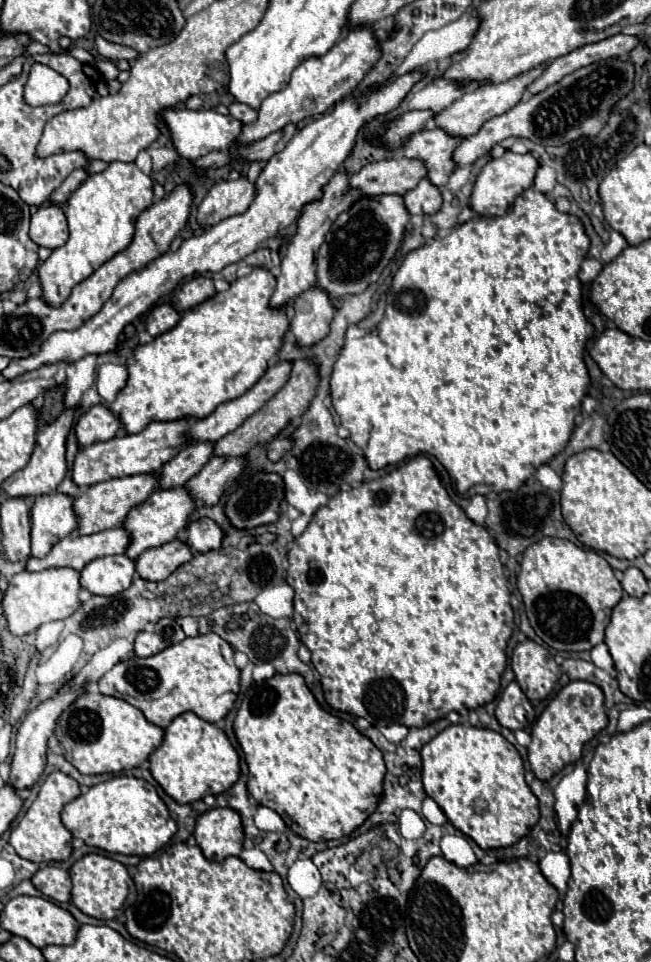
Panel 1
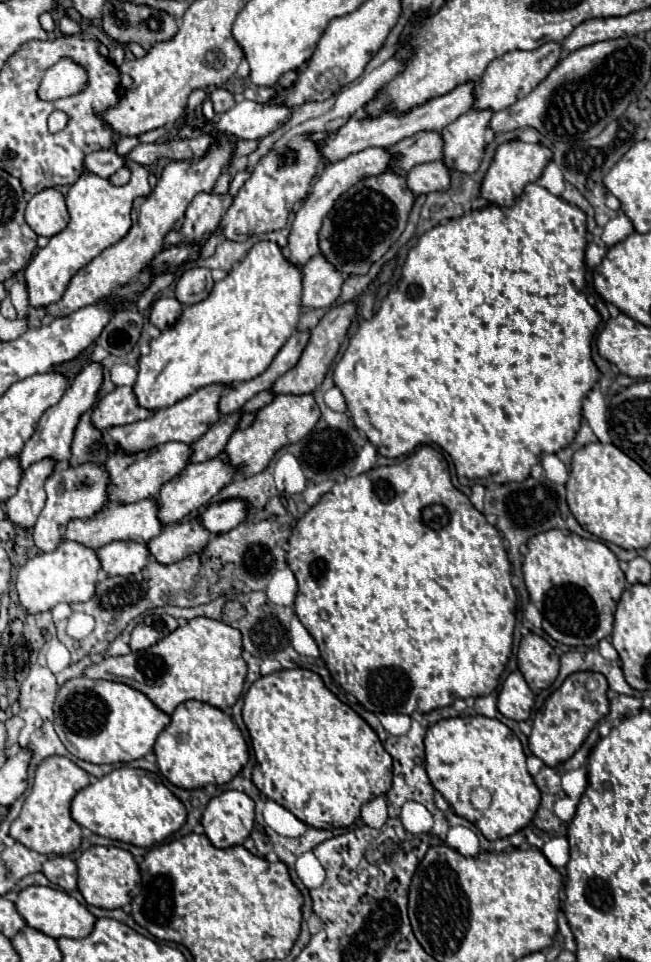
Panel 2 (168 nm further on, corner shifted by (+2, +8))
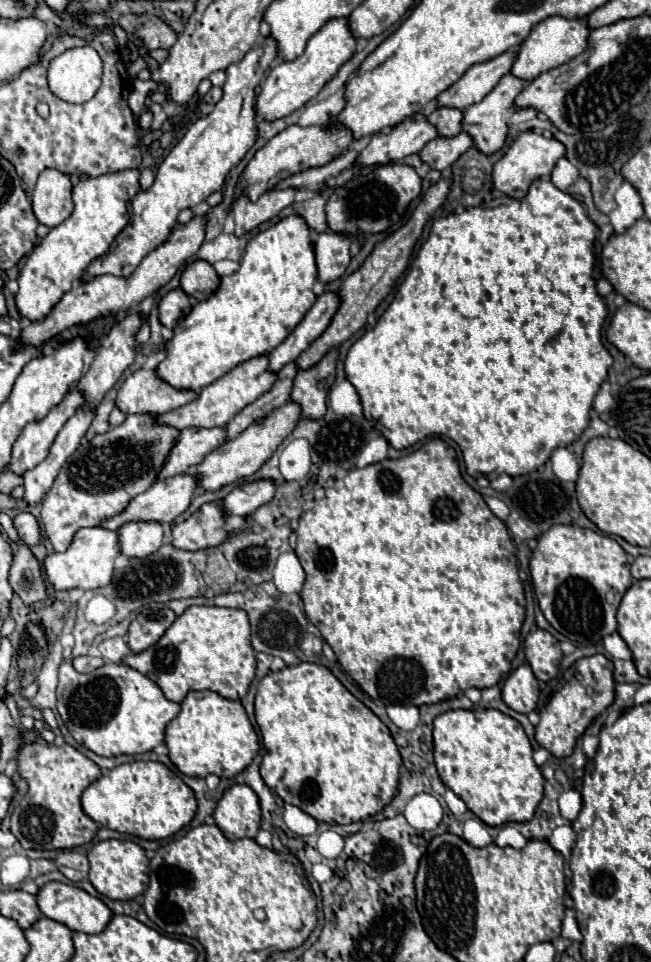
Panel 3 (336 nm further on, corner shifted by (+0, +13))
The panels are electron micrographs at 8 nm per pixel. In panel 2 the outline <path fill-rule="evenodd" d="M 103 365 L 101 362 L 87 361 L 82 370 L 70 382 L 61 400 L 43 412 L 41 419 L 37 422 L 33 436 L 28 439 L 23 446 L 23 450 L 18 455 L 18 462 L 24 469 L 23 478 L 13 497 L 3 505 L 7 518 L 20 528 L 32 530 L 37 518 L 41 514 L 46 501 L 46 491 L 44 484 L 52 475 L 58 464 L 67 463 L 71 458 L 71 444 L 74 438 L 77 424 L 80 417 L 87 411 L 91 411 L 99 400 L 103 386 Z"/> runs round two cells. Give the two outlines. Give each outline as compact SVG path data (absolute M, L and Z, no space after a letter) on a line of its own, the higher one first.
M87 361L79 374L70 382L70 387L67 388L61 400L43 412L33 436L28 439L18 455L18 462L24 470L28 469L32 463L44 460L45 457L53 457L53 460L57 460L58 464L67 463L70 460L71 441L73 441L80 417L87 411L91 411L99 400L103 386L103 370L101 362Z
M53 457L29 465L13 497L3 505L7 518L20 528L32 530L46 501L44 484L58 466Z

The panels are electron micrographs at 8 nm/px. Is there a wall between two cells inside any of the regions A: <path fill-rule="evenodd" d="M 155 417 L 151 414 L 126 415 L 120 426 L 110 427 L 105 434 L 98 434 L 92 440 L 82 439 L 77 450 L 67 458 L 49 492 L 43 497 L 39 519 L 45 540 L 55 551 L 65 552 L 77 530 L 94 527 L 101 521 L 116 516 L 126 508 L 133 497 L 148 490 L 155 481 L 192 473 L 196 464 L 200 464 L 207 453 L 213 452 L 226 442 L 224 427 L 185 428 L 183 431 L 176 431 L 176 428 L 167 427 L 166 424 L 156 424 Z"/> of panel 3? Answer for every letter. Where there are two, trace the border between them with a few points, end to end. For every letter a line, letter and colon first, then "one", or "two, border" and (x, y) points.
A: two, border (180, 431), (159, 466), (155, 477), (156, 480)

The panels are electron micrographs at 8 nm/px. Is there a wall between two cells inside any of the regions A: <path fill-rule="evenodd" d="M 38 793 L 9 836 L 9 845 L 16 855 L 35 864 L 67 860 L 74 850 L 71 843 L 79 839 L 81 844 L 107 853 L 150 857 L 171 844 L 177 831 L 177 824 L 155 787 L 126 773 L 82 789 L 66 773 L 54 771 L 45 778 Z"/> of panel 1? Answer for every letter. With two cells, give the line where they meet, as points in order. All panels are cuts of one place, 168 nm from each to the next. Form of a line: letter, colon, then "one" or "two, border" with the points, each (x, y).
A: two, border (83, 789), (60, 810), (60, 821), (75, 841)

